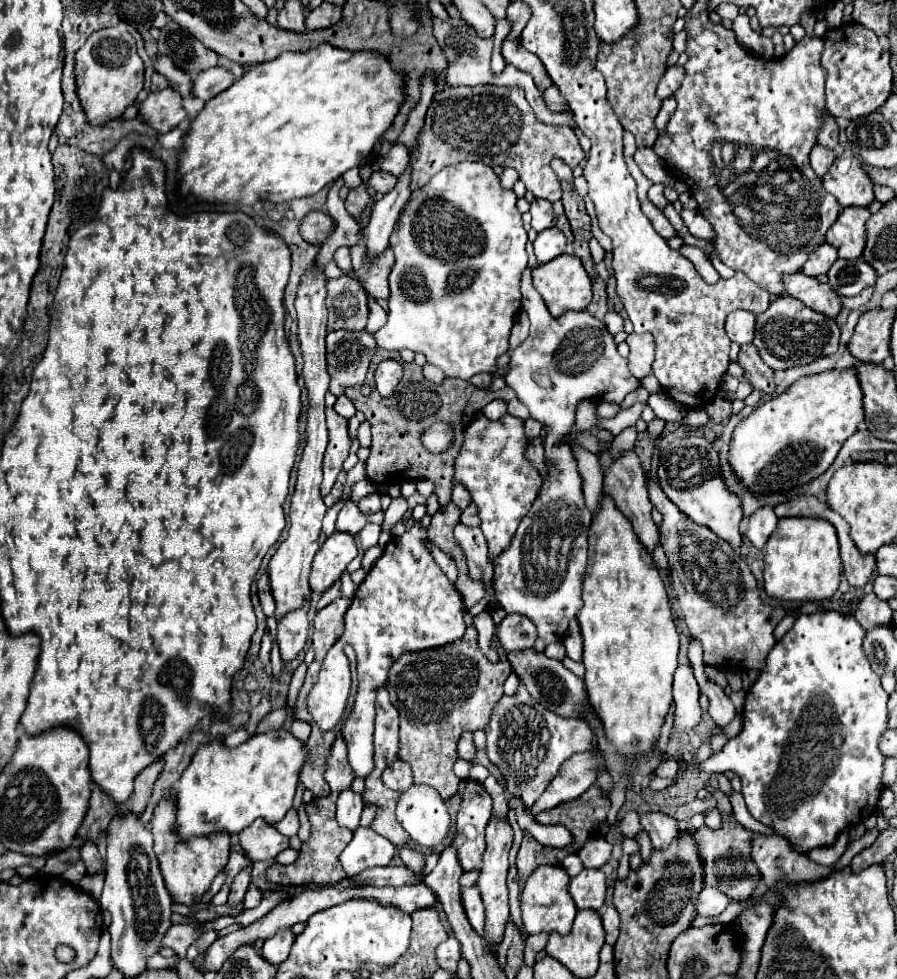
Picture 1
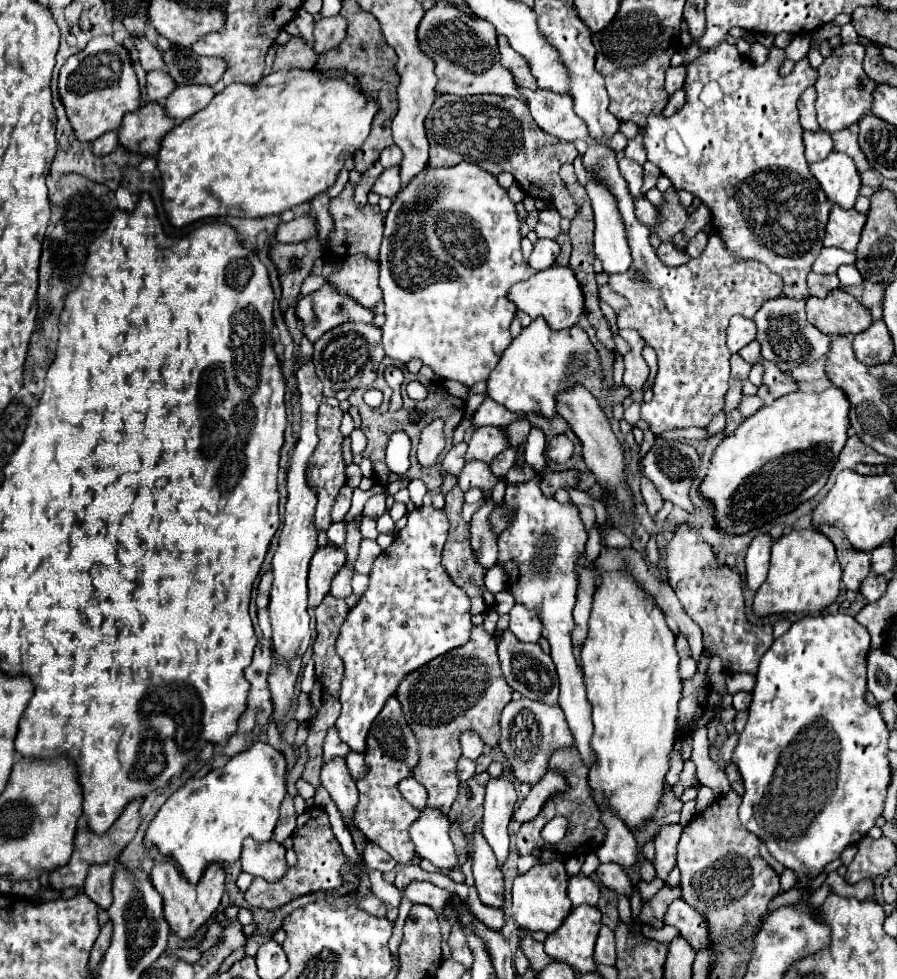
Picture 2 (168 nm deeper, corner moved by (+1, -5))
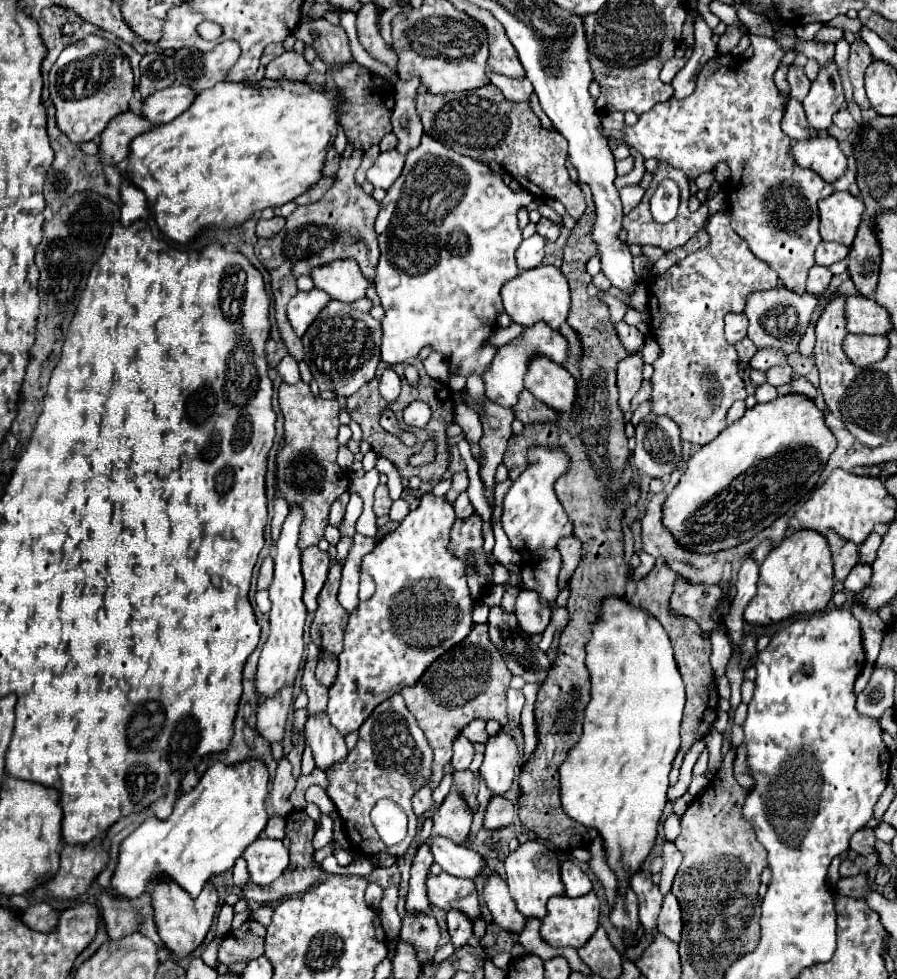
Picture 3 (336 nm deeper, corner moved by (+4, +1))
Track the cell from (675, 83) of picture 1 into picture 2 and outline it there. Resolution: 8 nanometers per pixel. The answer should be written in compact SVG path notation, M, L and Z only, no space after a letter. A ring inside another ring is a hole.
M677 66L677 68L669 68L667 70L667 78L665 78L665 90L669 94L677 92L679 88L683 88L683 82L685 82L685 66Z

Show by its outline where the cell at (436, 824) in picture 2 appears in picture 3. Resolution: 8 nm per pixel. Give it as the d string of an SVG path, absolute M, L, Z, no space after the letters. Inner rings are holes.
M430 836L428 846L434 856L434 862L438 862L444 872L470 880L478 876L482 868L482 858L478 852L458 846L446 836Z

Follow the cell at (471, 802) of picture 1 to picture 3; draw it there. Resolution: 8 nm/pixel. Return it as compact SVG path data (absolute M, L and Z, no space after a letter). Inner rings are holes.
M496 872L488 874L482 890L482 898L490 908L492 918L494 922L498 922L498 926L510 930L512 934L520 934L520 930L524 928L524 916L516 910L516 904L510 898L506 882Z

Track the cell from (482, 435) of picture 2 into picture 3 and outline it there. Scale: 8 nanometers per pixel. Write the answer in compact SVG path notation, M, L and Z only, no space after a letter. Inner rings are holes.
M458 404L456 412L454 412L454 420L466 432L466 440L468 442L480 442L484 430L482 430L482 422L480 422L480 416L476 414L476 410L472 410L466 404Z

